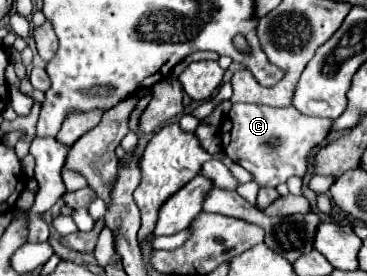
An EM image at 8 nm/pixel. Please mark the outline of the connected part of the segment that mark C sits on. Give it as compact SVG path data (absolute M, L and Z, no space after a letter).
M232 104L232 110L220 124L220 140L224 152L242 168L246 168L258 186L276 188L292 176L306 176L310 156L328 140L332 124L334 120L330 118L304 116L294 106L272 108L262 104Z

